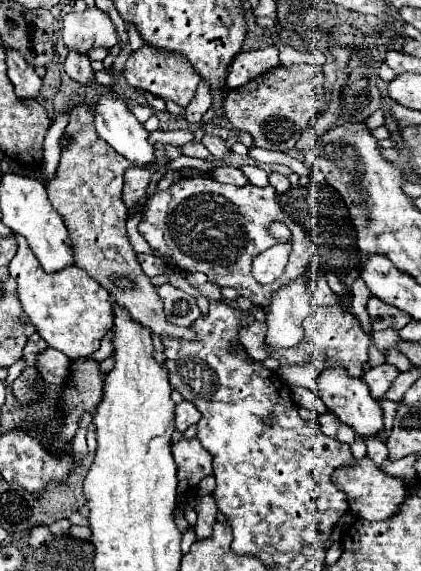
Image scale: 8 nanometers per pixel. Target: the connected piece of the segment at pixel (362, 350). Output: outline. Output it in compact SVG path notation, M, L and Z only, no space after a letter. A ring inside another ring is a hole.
M337 306L321 308L321 310L313 312L303 322L303 328L305 328L305 340L303 340L303 346L299 346L299 350L271 350L269 348L269 354L279 358L281 364L303 364L309 358L313 358L315 354L325 352L327 354L327 364L339 362L347 368L347 372L351 376L361 376L363 374L363 364L369 360L371 336L361 330L361 324L353 314L349 314L345 310L339 310Z

